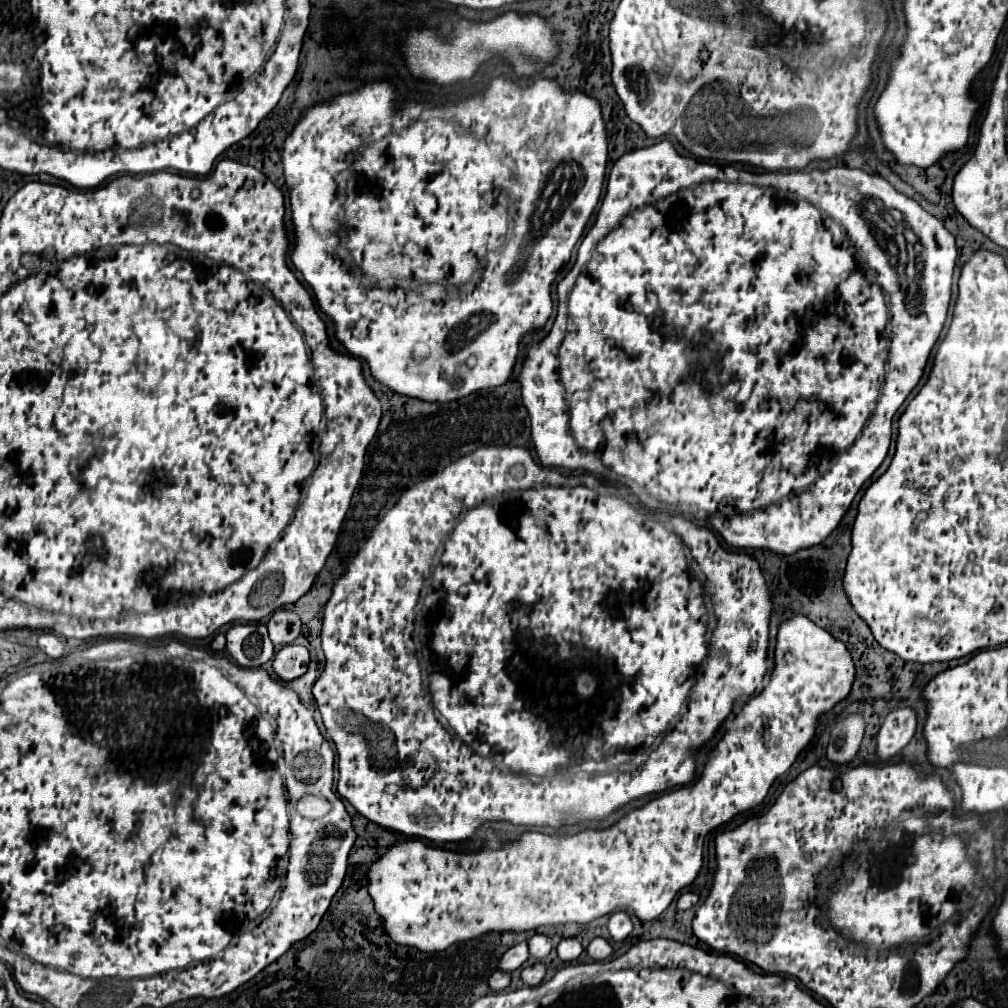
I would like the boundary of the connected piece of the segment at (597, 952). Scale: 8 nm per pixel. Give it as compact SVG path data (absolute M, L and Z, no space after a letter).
M597 937L597 939L593 939L591 943L589 943L589 947L587 947L587 955L593 959L593 961L603 961L603 959L607 959L609 955L611 955L611 945L609 945L609 941L605 941L605 939L601 939L601 937Z

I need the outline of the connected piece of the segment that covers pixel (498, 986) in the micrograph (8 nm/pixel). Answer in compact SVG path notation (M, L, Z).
M495 971L491 977L489 977L489 989L491 991L503 991L511 981L511 975L509 973L503 973L503 971Z

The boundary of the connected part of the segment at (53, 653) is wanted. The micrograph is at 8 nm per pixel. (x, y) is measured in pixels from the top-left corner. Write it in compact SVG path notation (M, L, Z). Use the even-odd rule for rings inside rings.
M45 633L45 635L39 637L39 649L51 659L61 659L65 655L63 643L59 641L59 637L55 637L51 633Z

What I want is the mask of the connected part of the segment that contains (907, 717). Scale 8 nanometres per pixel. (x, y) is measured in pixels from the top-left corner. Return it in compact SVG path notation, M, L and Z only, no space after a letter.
M913 709L891 711L877 735L877 759L887 761L895 757L913 737L917 729L917 719Z

